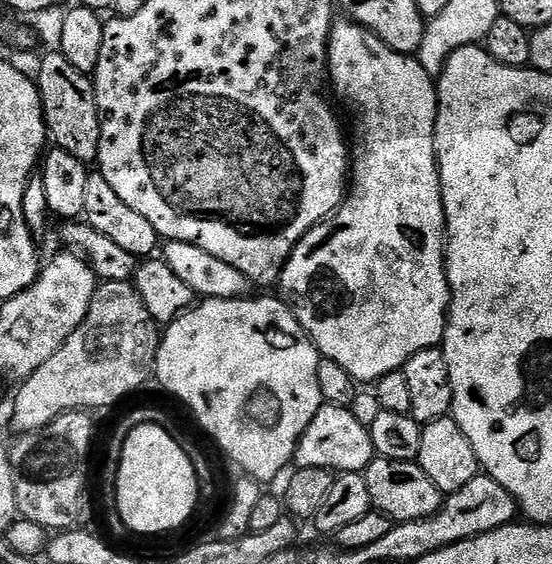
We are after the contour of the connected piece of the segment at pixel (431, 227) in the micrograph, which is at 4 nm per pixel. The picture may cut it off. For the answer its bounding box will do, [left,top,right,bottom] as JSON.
[278,18,450,382]

